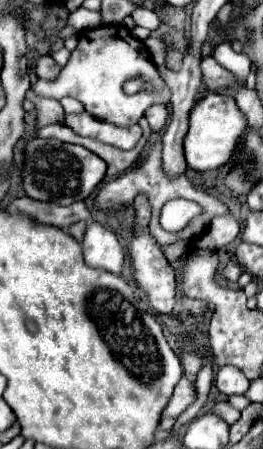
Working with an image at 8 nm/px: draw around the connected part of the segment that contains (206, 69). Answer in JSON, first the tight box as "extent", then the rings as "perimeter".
{"extent":[201,56,237,90],"perimeter":[[[207,56],[201,60],[201,72],[203,72],[203,84],[209,88],[209,90],[221,90],[221,88],[231,88],[237,84],[235,76],[225,70],[223,66],[219,66],[215,62],[215,58]]]}

